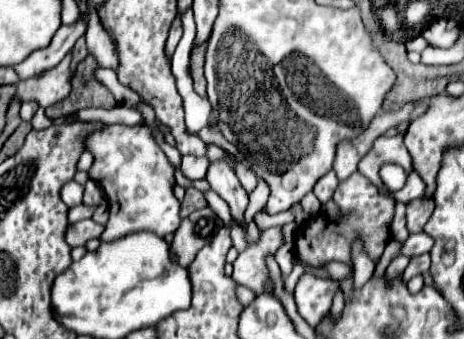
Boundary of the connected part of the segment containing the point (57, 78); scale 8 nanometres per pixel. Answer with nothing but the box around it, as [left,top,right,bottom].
[17,51,71,107]

